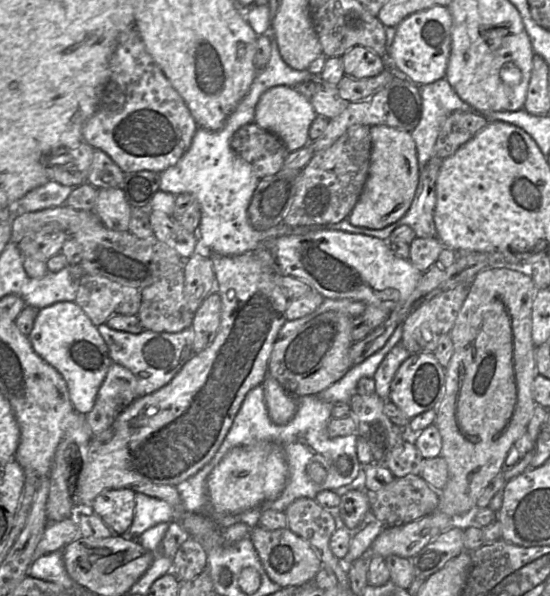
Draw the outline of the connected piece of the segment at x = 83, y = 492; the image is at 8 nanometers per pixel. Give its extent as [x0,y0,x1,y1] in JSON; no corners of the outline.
[73,248,290,508]

